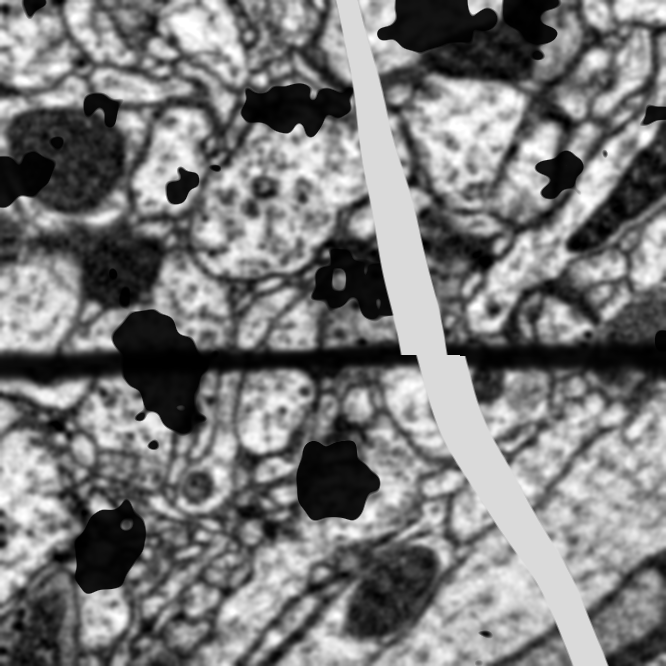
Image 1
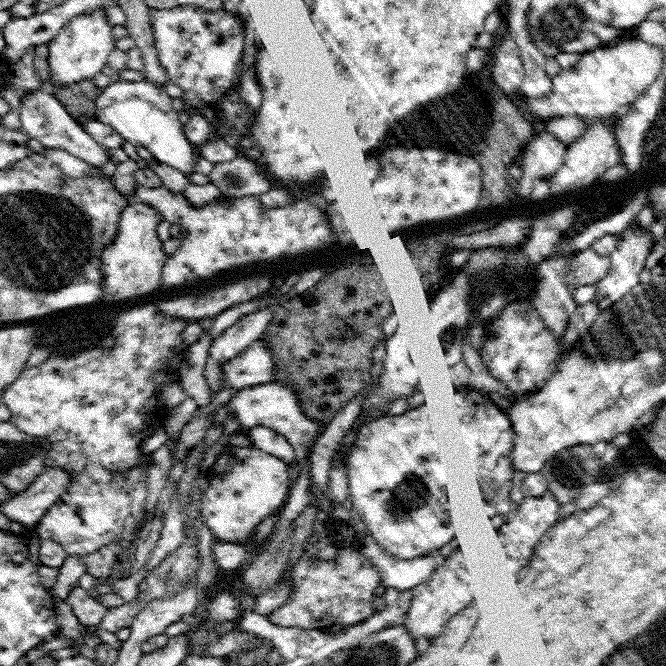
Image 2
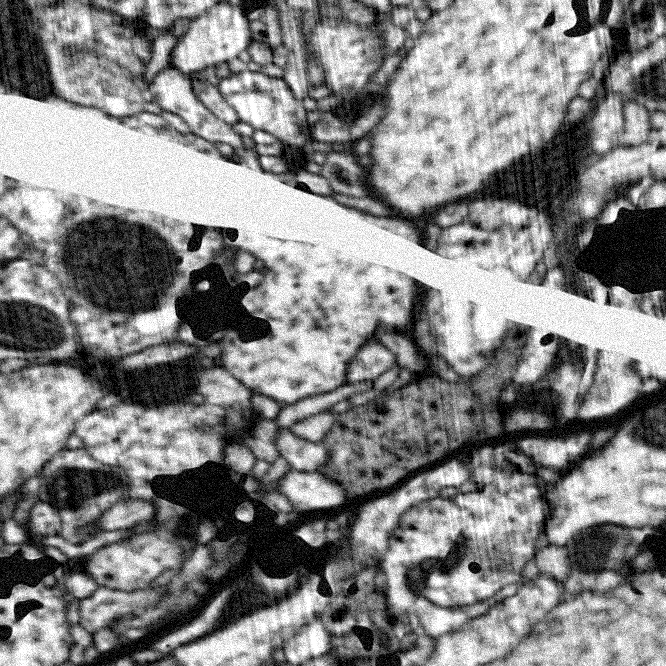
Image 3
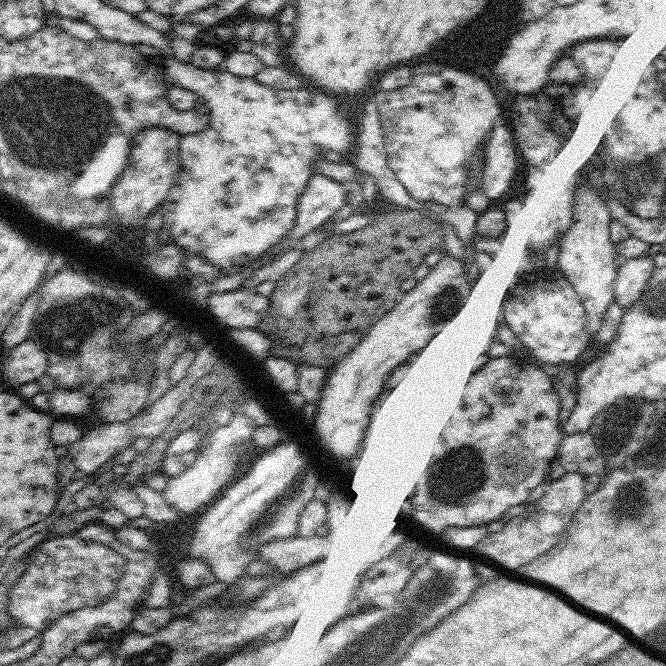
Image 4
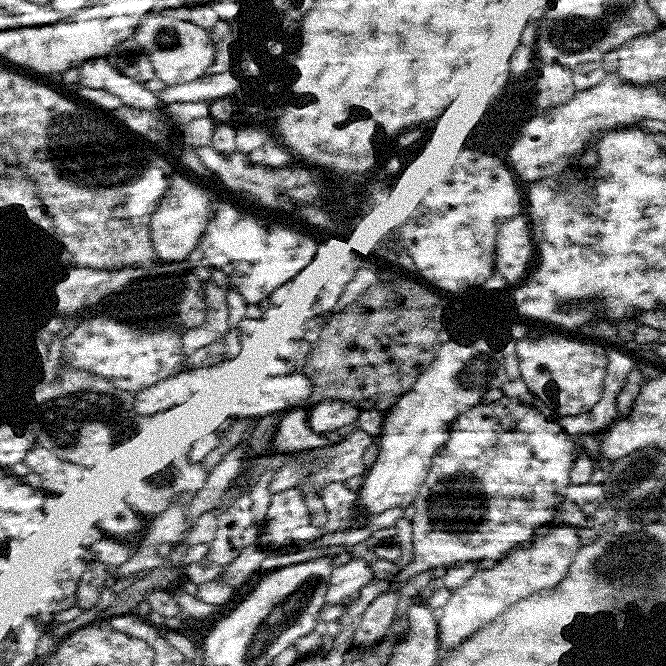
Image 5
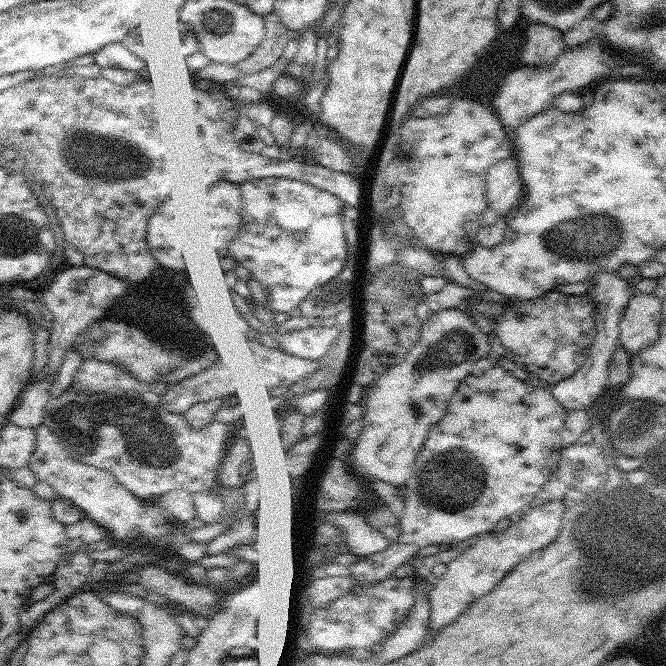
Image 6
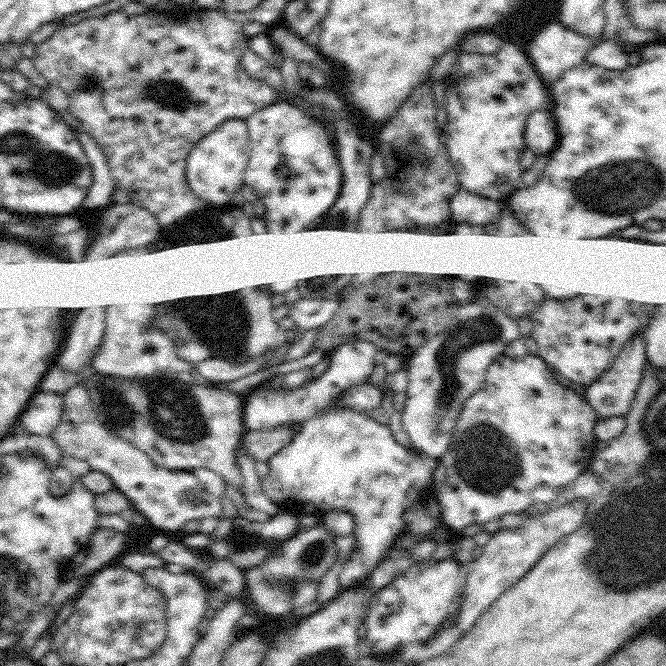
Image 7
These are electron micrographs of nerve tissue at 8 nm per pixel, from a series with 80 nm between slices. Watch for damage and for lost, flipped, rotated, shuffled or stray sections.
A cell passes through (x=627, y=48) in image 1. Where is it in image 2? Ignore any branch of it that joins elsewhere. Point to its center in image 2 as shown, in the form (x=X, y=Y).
(x=600, y=150)

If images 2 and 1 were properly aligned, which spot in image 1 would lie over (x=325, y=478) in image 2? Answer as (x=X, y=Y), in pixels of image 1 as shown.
(x=358, y=391)

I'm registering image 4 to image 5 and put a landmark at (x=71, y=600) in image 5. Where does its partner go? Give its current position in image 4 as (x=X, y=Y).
(x=40, y=507)

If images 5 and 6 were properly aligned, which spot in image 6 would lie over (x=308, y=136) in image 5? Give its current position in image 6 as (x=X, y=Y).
(x=355, y=111)

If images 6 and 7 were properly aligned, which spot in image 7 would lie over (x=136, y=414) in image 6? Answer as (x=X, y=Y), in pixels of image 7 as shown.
(x=166, y=389)

